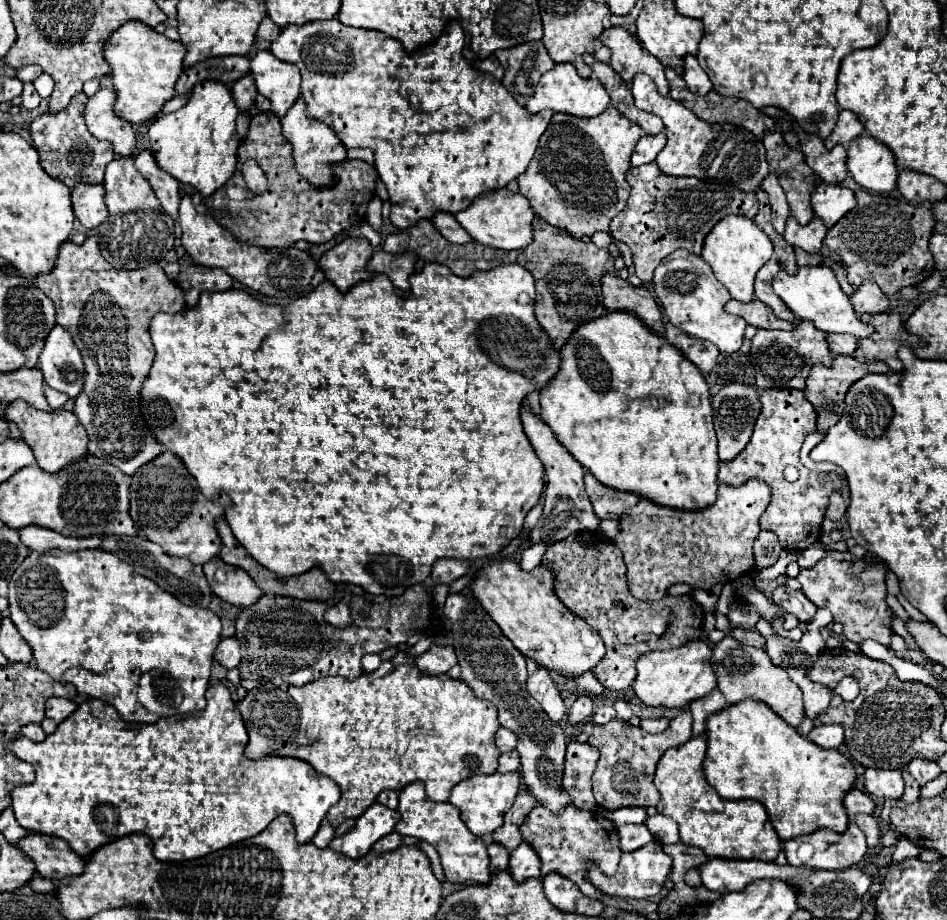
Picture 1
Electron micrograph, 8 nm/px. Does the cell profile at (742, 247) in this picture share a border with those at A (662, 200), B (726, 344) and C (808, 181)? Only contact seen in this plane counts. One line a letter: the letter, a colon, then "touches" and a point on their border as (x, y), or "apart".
A: touches (719, 222)
B: touches (715, 276)
C: apart

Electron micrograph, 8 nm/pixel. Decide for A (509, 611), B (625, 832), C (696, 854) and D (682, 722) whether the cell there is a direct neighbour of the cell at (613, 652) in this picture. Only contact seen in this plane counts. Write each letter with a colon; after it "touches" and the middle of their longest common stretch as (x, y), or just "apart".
A: touches (576, 614)
B: apart
C: apart
D: apart

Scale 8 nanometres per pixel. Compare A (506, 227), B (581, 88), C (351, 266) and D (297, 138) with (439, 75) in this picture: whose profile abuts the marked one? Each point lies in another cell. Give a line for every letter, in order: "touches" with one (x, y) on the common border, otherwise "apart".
A: touches (478, 197)
B: touches (539, 110)
C: apart
D: touches (322, 122)

